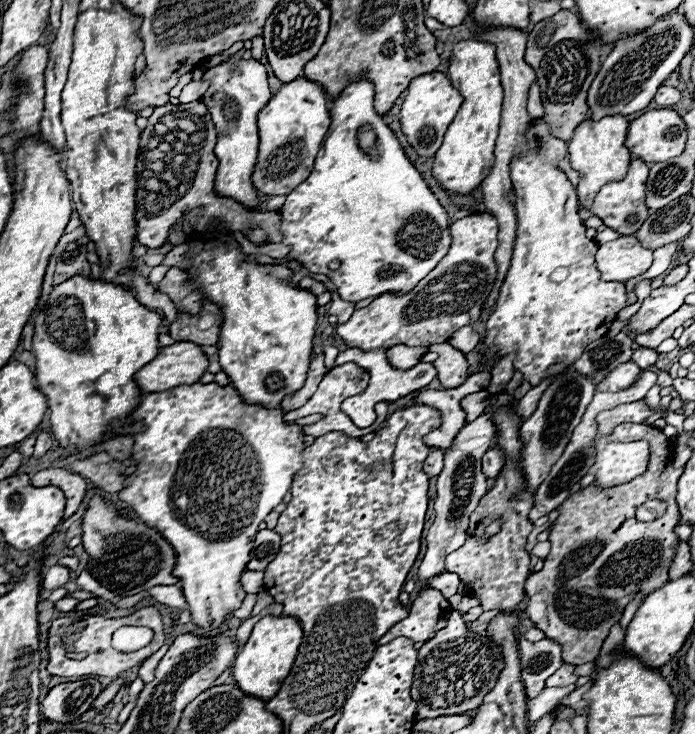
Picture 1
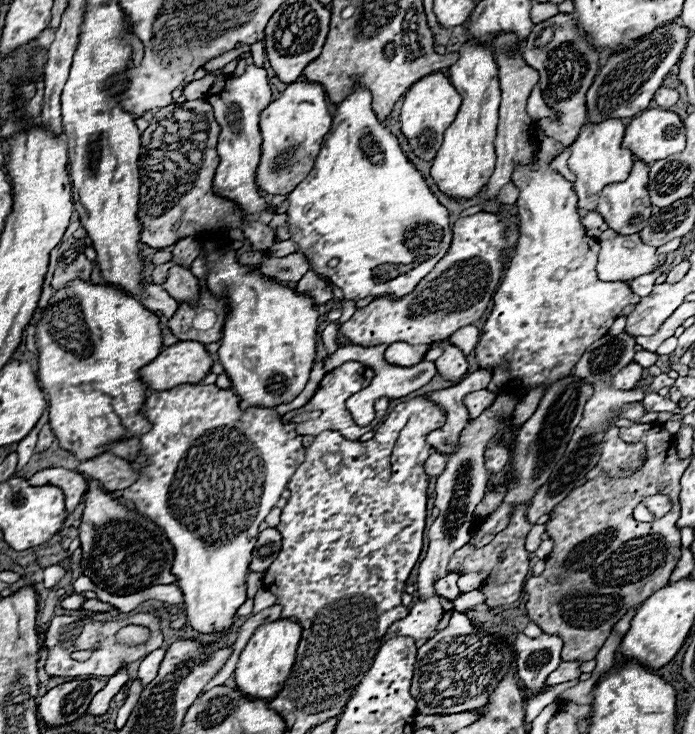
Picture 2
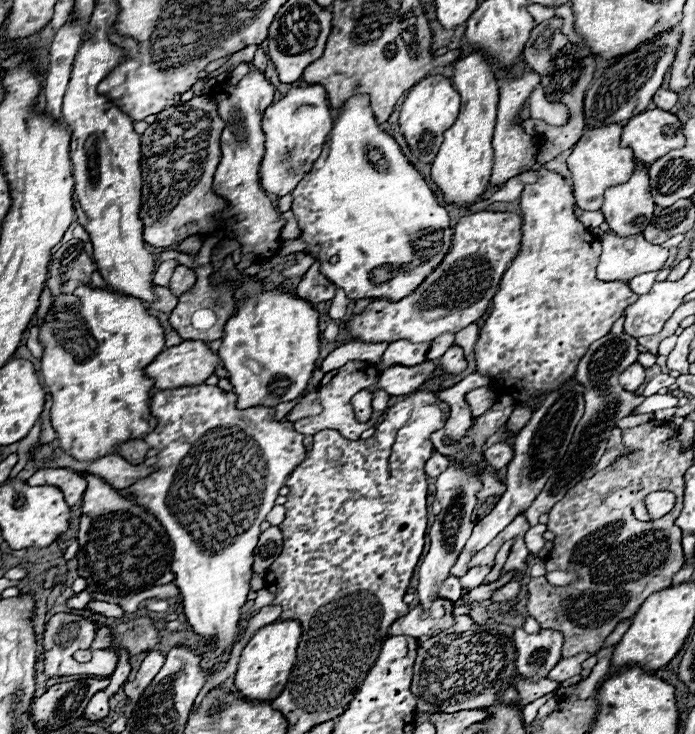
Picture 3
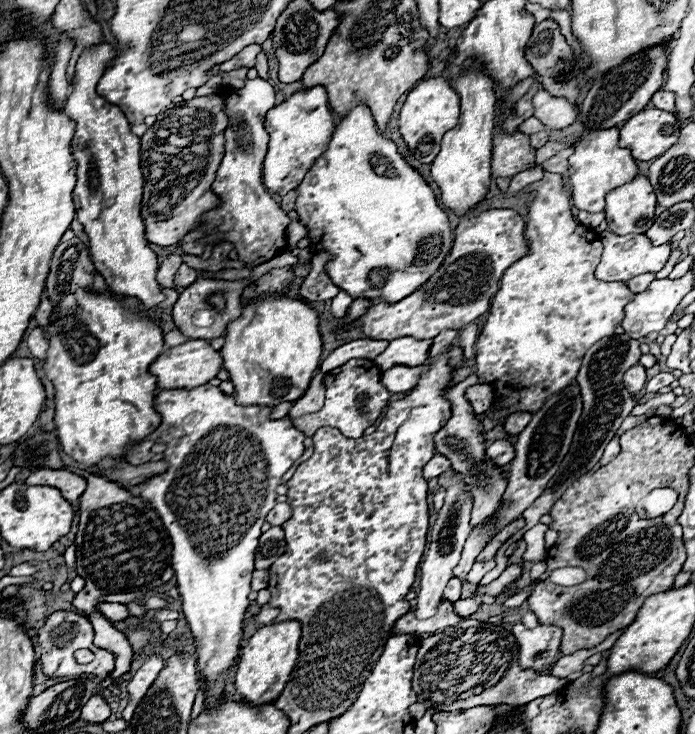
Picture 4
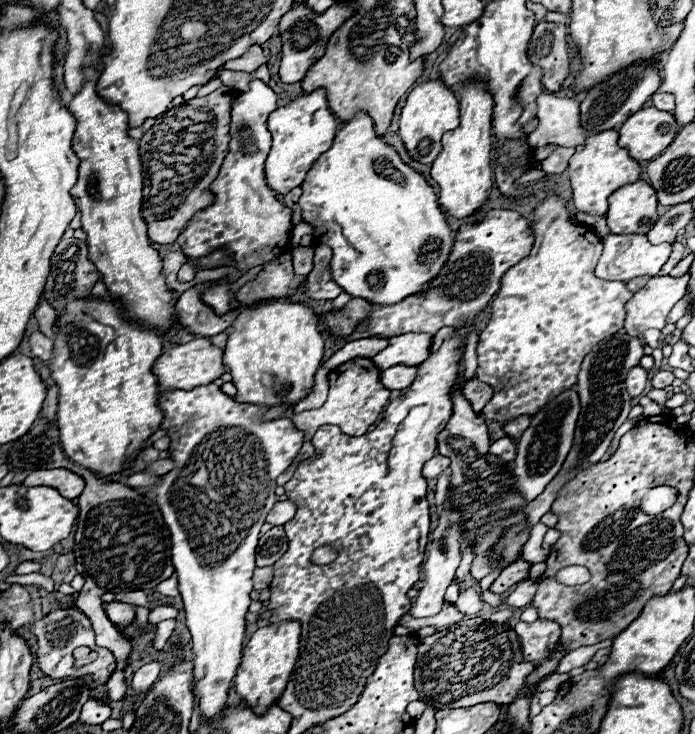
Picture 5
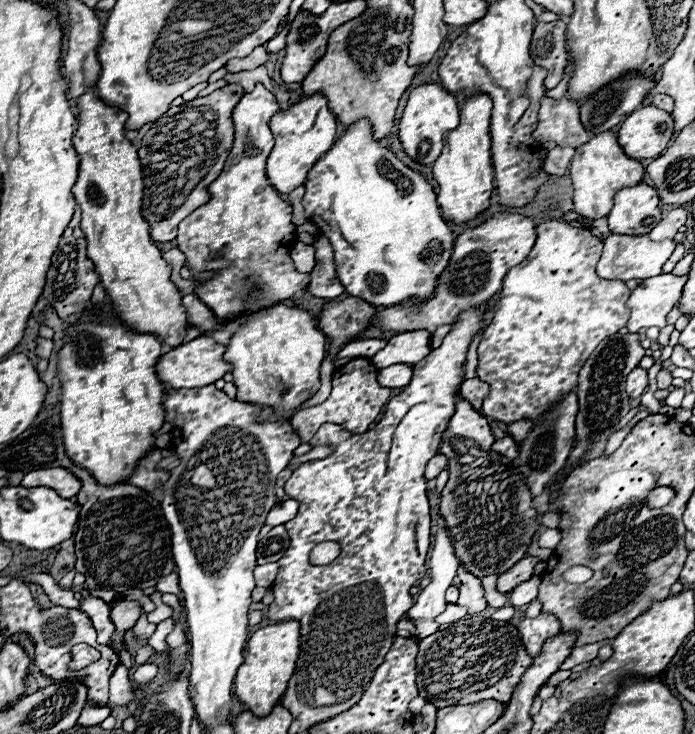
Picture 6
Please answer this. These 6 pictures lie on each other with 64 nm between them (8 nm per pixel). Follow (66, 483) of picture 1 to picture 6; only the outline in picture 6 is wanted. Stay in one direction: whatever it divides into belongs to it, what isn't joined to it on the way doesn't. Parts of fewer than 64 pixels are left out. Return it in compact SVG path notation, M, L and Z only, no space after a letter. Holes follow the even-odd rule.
M46 468L46 470L28 472L22 480L22 486L26 486L26 488L48 486L48 488L56 490L62 498L74 498L80 492L82 482L66 468Z

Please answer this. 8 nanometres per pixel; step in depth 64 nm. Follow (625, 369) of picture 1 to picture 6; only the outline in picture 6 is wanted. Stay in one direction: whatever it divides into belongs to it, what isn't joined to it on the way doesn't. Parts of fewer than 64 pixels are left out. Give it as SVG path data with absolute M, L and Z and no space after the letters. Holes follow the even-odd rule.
M636 368L632 370L632 374L628 374L628 380L626 380L626 392L630 398L640 398L648 386L648 372L642 370L642 368Z

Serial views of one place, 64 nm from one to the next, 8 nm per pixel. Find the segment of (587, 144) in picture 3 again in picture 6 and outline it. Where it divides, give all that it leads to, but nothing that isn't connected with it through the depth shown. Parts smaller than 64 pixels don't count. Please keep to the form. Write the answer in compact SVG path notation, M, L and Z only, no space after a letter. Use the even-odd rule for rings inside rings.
M614 132L596 134L590 142L576 148L576 154L570 162L570 178L574 184L574 212L594 220L608 216L616 190L640 184L642 176L642 164L624 154L624 150L618 146L618 138Z

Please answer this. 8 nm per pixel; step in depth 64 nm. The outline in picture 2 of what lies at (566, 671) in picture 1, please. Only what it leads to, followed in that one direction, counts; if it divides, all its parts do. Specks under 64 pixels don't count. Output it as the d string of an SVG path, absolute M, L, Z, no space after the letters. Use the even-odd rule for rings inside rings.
M560 662L560 666L556 668L556 672L552 672L546 680L548 686L556 686L556 684L562 684L562 682L568 682L568 680L574 680L580 676L580 670L578 670L578 662Z

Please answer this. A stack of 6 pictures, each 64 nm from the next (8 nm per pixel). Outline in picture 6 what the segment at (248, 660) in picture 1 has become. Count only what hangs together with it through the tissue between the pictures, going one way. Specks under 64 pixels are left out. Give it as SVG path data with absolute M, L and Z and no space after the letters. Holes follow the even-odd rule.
M294 620L272 624L252 634L252 638L244 648L244 664L238 668L234 678L234 692L252 714L268 716L272 708L280 702L286 684L294 674L298 654L300 654L300 624Z

